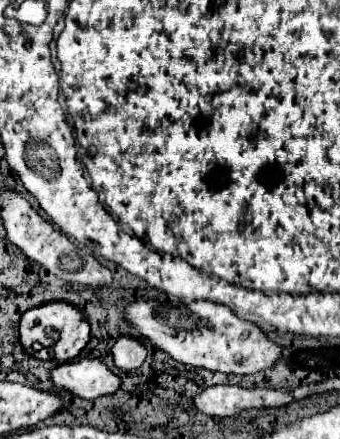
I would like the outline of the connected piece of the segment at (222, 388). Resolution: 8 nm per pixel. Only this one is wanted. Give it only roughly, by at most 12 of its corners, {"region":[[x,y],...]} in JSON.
{"region":[[212,385],[192,397],[198,413],[228,417],[248,407],[278,407],[284,389]]}

